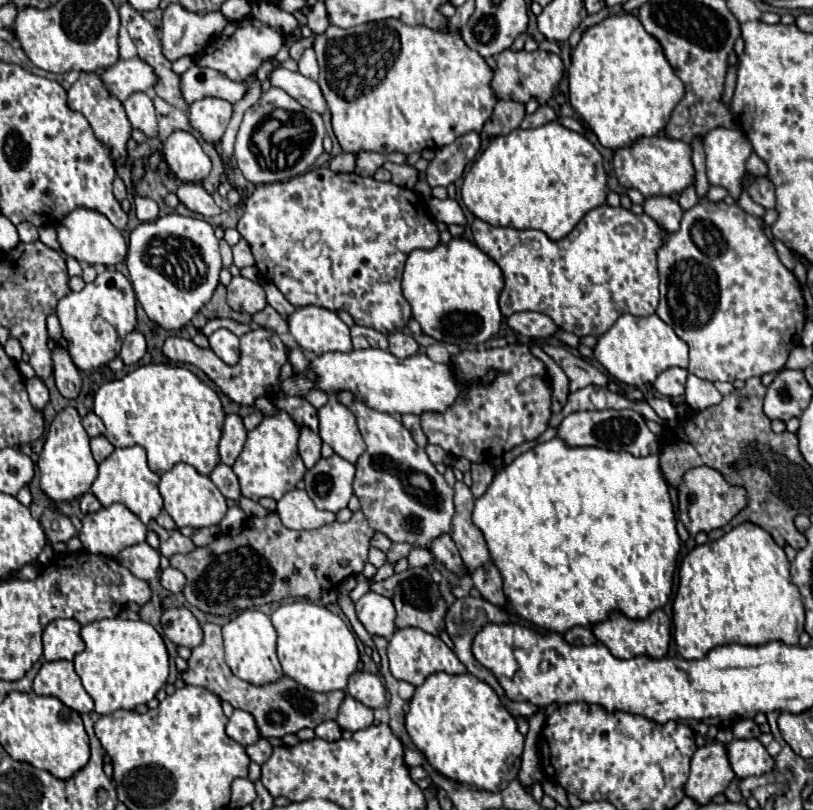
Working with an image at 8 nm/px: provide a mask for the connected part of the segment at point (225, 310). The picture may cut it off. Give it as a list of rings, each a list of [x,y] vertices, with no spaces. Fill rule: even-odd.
[[[222,284],[216,288],[212,300],[196,314],[196,320],[192,320],[192,324],[200,330],[210,318],[232,318],[232,320],[242,322],[242,324],[250,324],[252,322],[252,316],[248,316],[244,312],[236,312],[236,310],[232,310],[226,304],[226,288]]]

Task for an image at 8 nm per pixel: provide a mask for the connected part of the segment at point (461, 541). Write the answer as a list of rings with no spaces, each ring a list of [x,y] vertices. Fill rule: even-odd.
[[[464,482],[454,484],[456,490],[456,516],[452,520],[452,540],[456,542],[460,556],[470,572],[484,566],[490,560],[486,540],[472,522],[474,496]]]

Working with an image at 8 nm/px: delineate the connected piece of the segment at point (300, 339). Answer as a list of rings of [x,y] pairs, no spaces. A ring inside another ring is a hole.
[[[320,306],[298,308],[290,318],[290,334],[302,350],[324,352],[350,352],[350,328],[332,312]]]

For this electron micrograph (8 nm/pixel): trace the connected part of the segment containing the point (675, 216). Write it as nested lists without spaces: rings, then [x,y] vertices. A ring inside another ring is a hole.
[[[656,196],[656,198],[646,198],[644,202],[644,212],[658,222],[660,228],[664,228],[668,234],[678,232],[680,220],[682,220],[682,208],[678,202],[674,202],[668,196]]]

